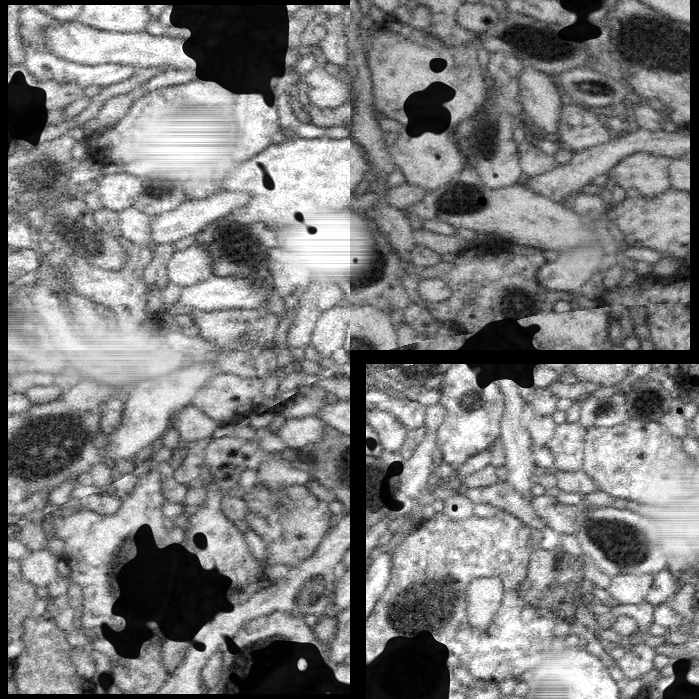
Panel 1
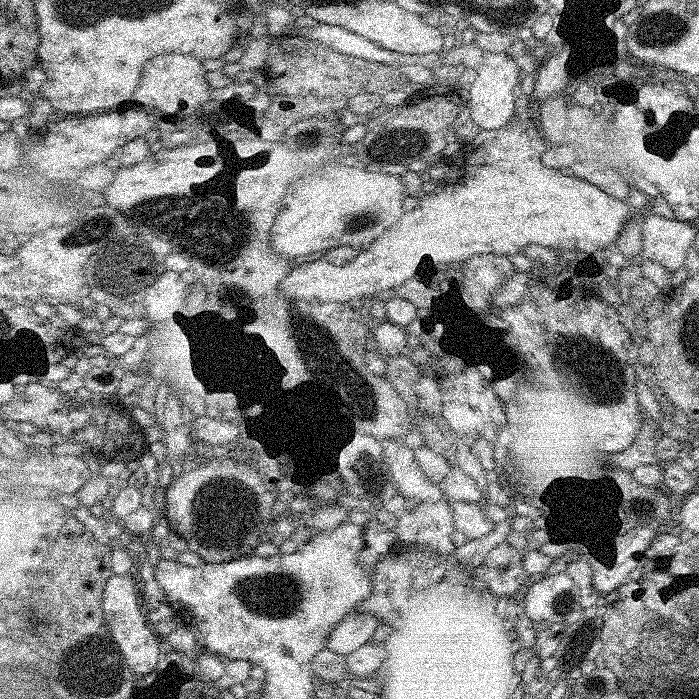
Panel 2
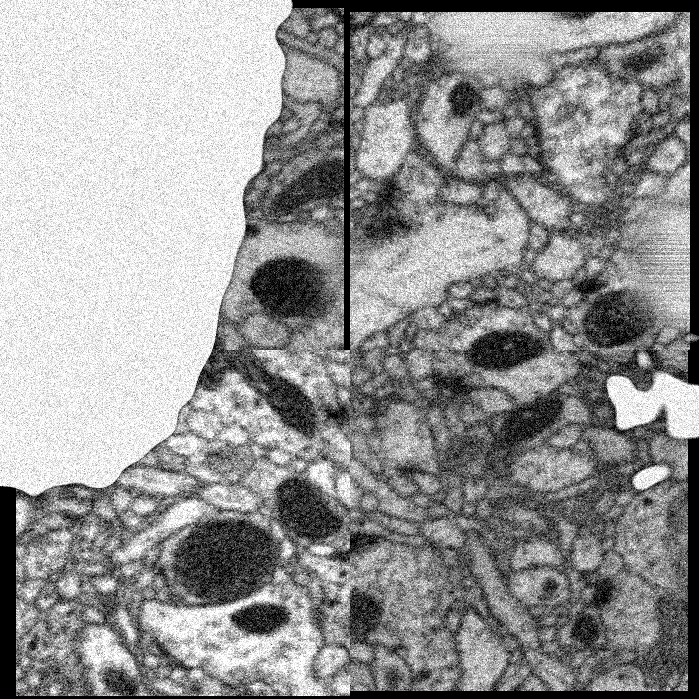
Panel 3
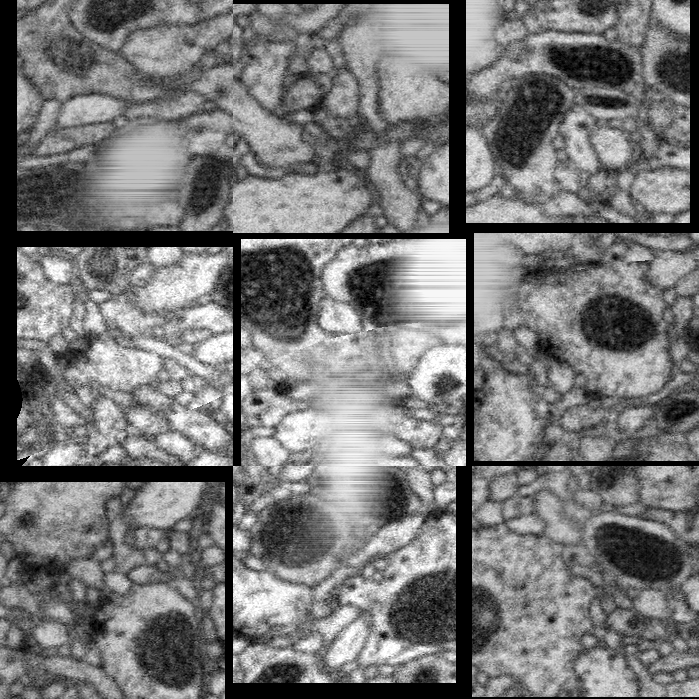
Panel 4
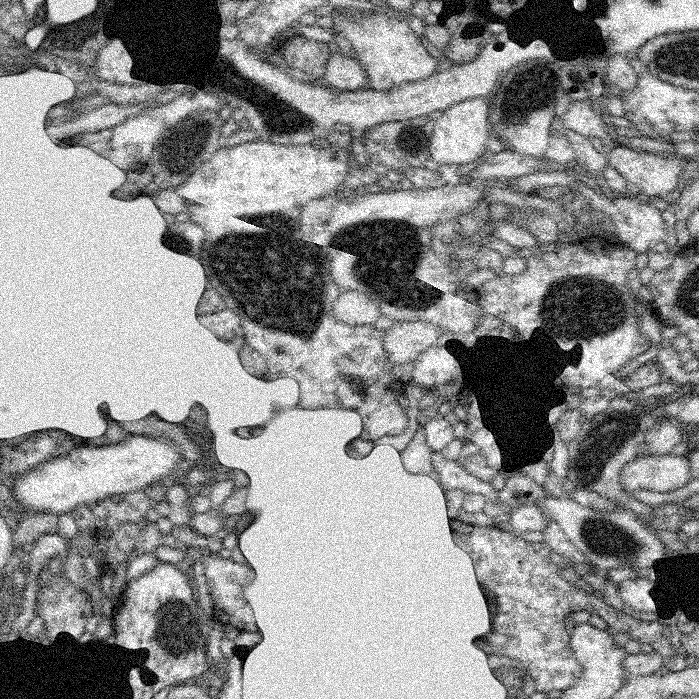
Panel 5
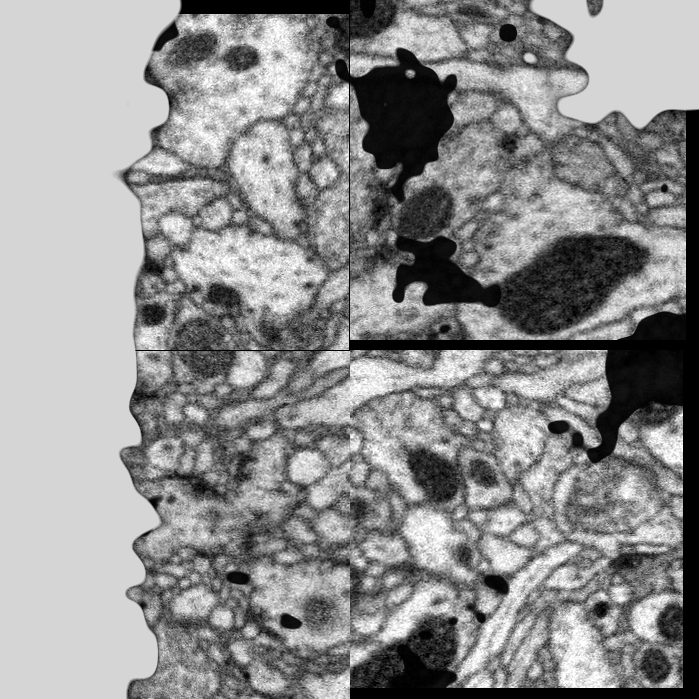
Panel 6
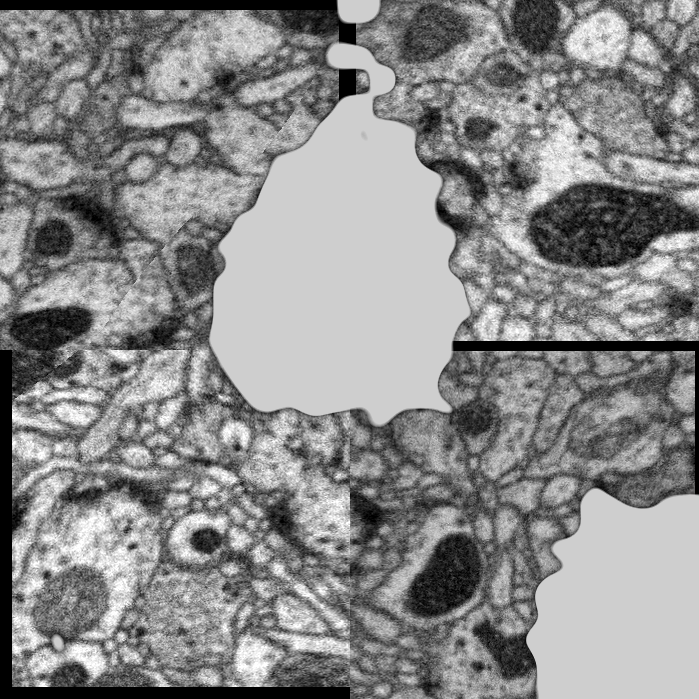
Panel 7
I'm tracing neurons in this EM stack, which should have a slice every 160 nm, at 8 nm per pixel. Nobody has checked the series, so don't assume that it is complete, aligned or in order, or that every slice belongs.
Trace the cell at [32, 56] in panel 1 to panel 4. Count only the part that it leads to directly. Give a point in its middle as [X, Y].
[88, 109]

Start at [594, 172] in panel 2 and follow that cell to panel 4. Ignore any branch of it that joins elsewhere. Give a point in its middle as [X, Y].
[664, 191]

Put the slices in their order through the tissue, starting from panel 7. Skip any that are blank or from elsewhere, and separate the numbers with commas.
7, 6, 2, 3, 5, 4, 1

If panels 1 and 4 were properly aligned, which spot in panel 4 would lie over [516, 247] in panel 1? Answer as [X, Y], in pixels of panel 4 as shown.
[562, 264]

